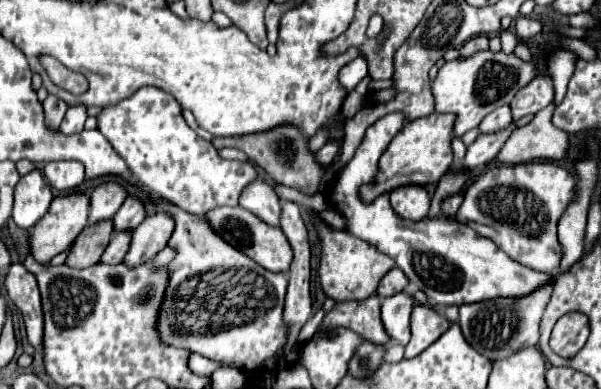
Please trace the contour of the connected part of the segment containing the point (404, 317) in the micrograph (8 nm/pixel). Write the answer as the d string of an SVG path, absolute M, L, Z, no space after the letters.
M400 292L396 296L382 300L382 324L386 334L396 340L400 346L406 346L410 340L410 312L412 312L414 300Z

